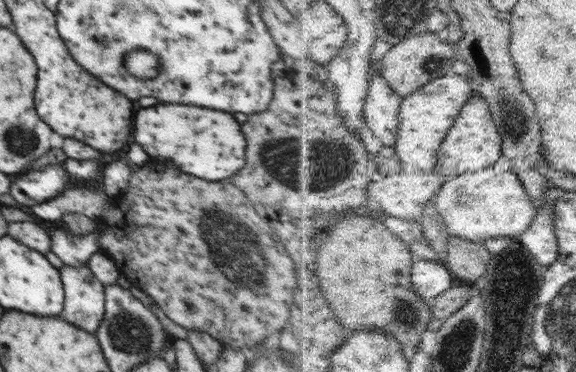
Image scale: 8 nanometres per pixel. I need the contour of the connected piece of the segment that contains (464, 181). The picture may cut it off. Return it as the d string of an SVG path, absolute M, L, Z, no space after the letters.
M492 166L446 182L436 202L438 212L444 216L452 236L483 242L502 236L520 237L526 233L538 216L538 206L520 178L516 170L500 170Z

